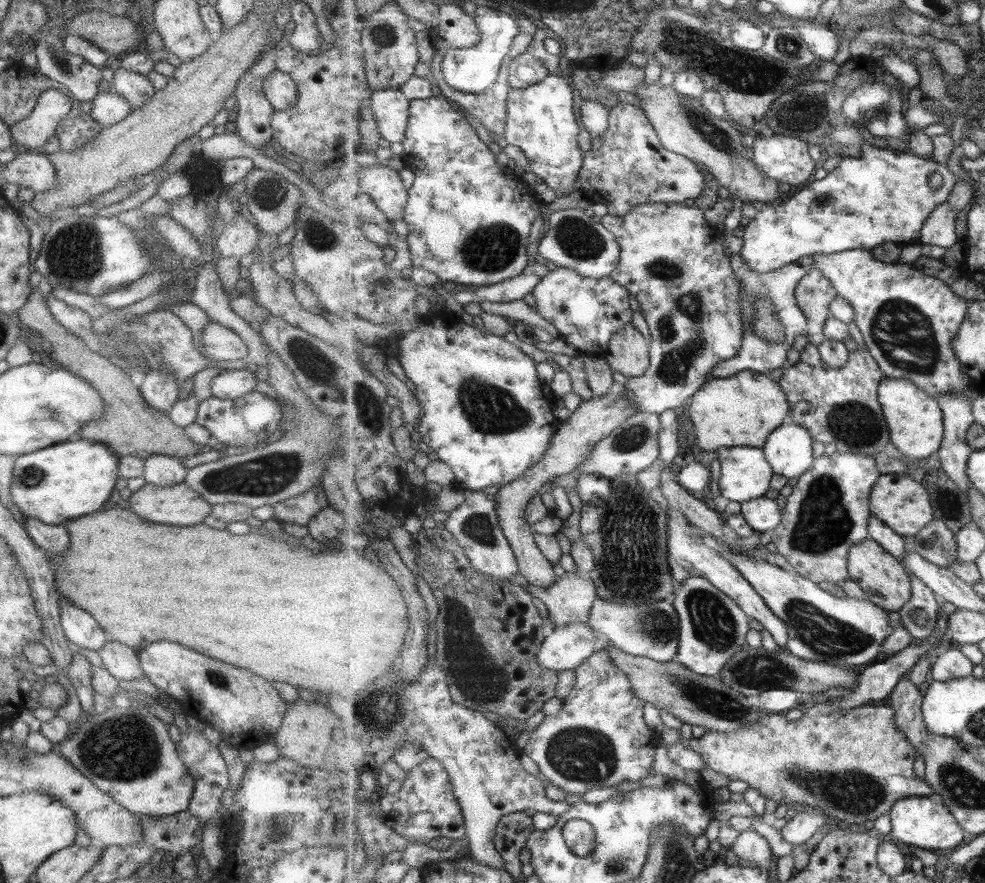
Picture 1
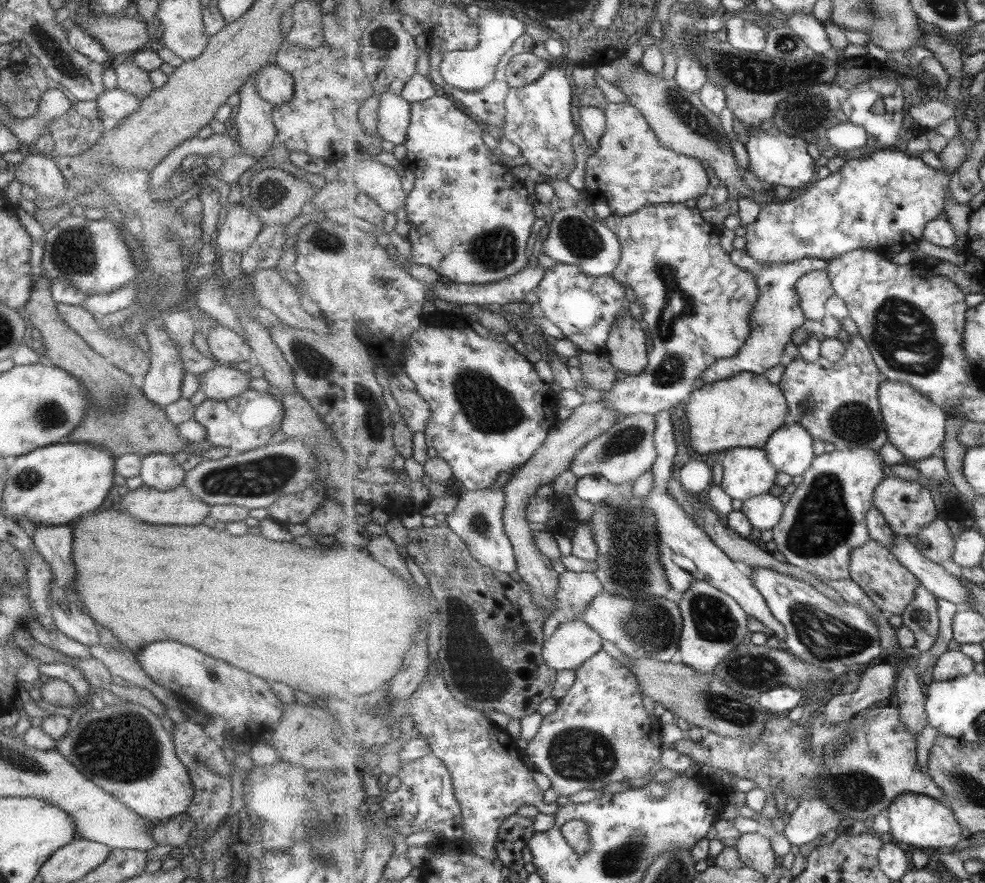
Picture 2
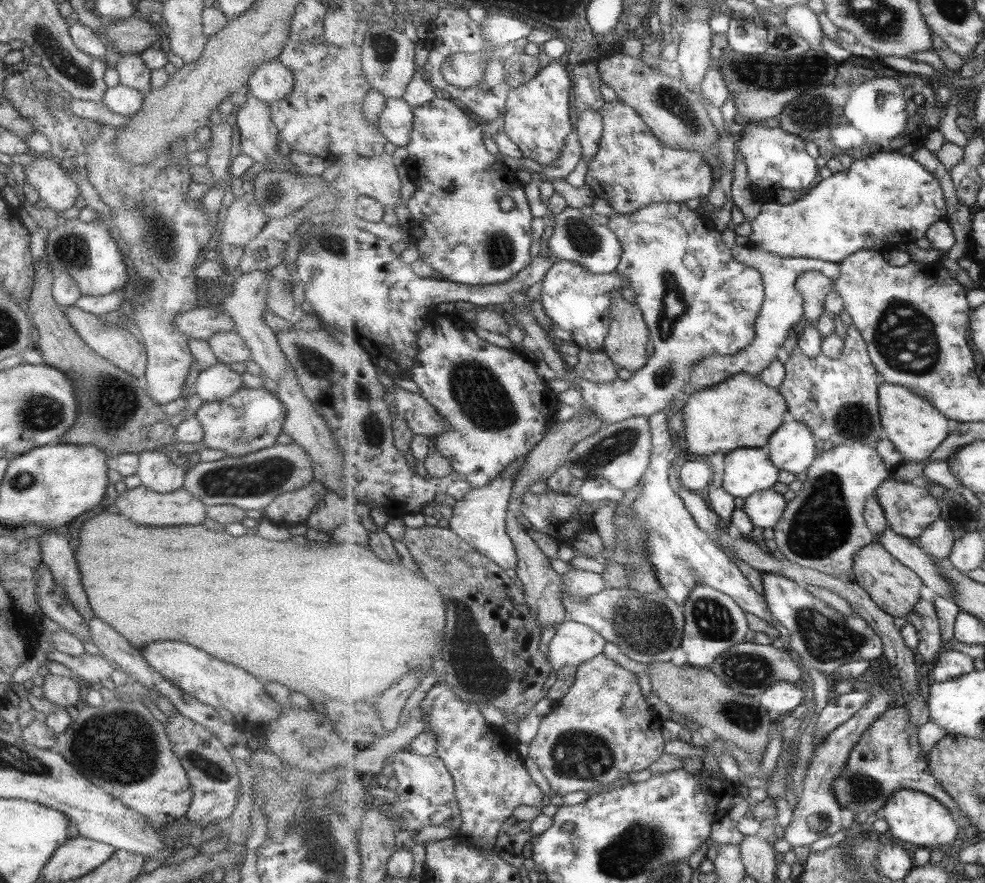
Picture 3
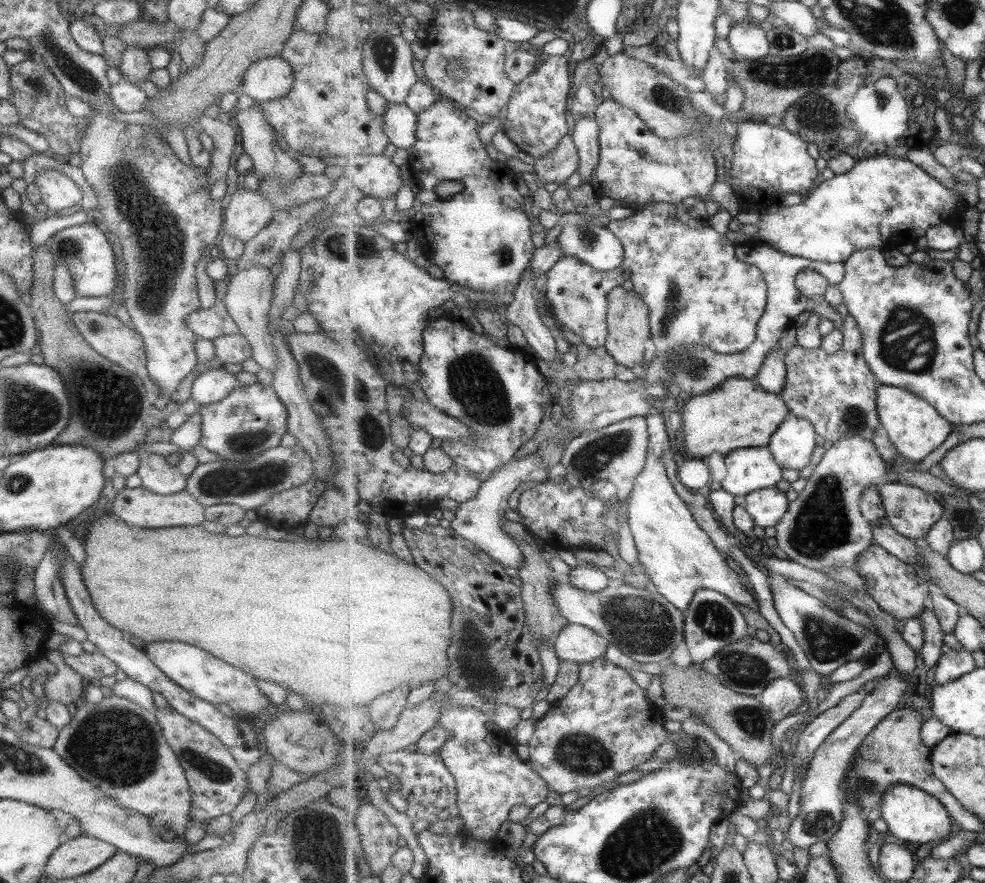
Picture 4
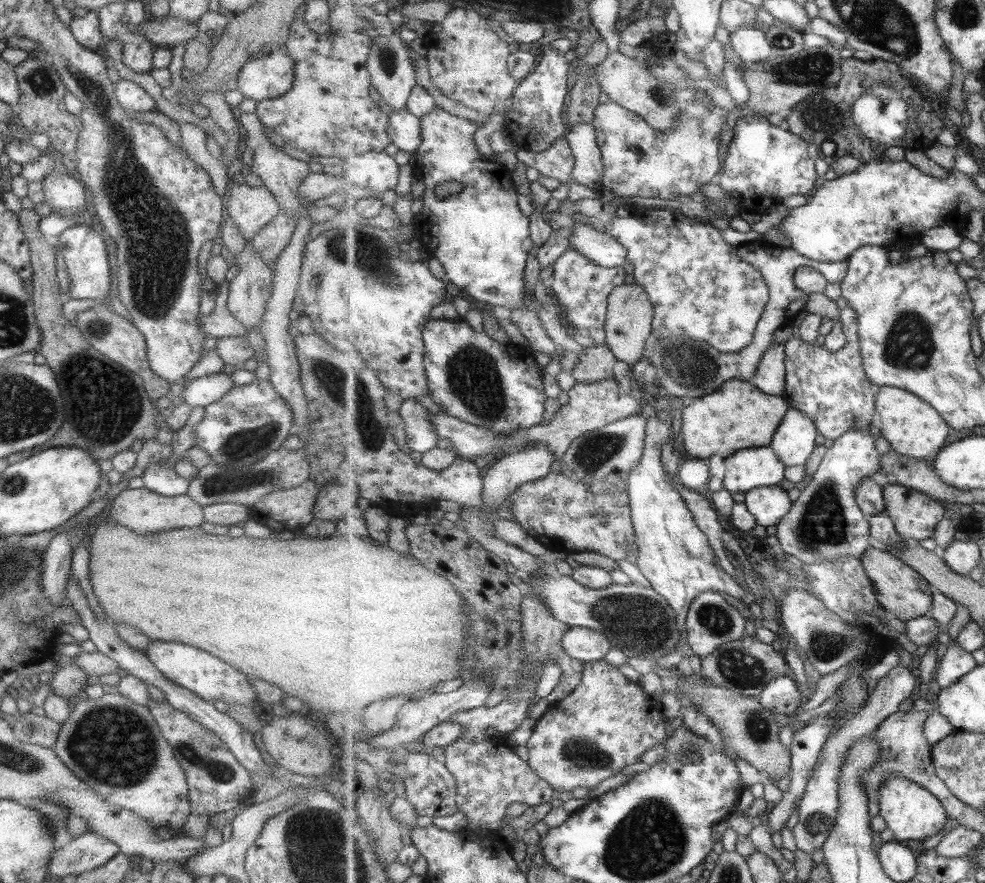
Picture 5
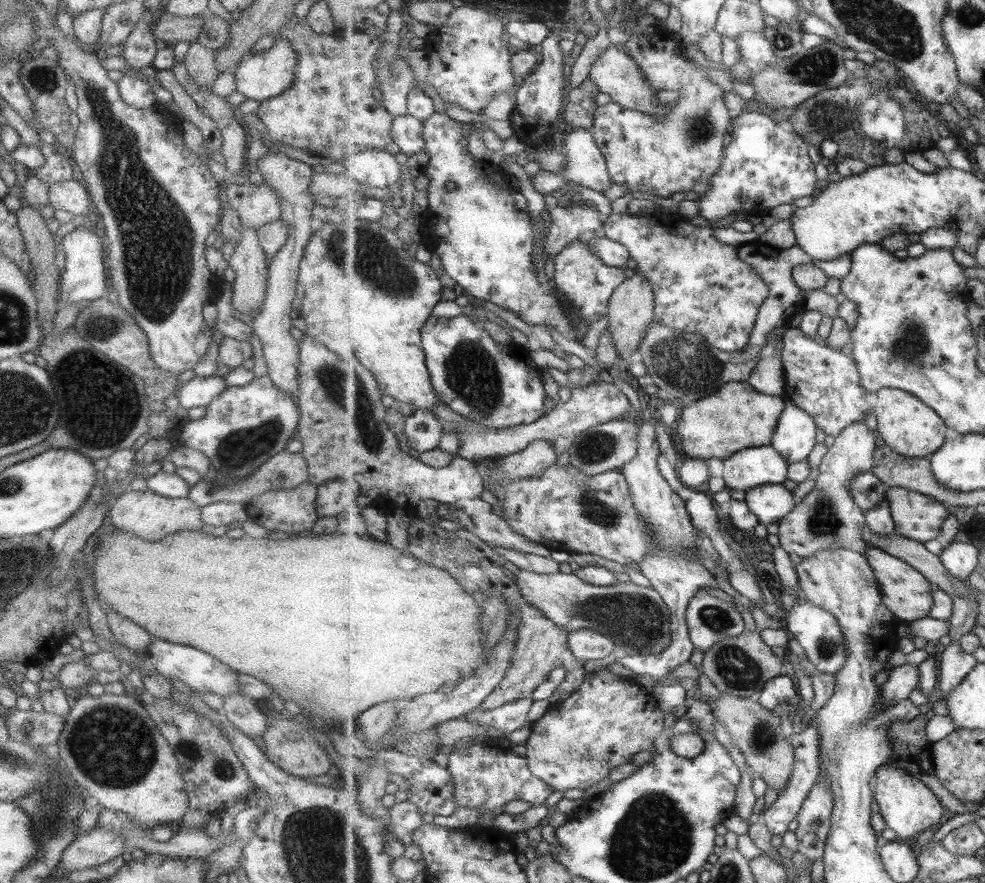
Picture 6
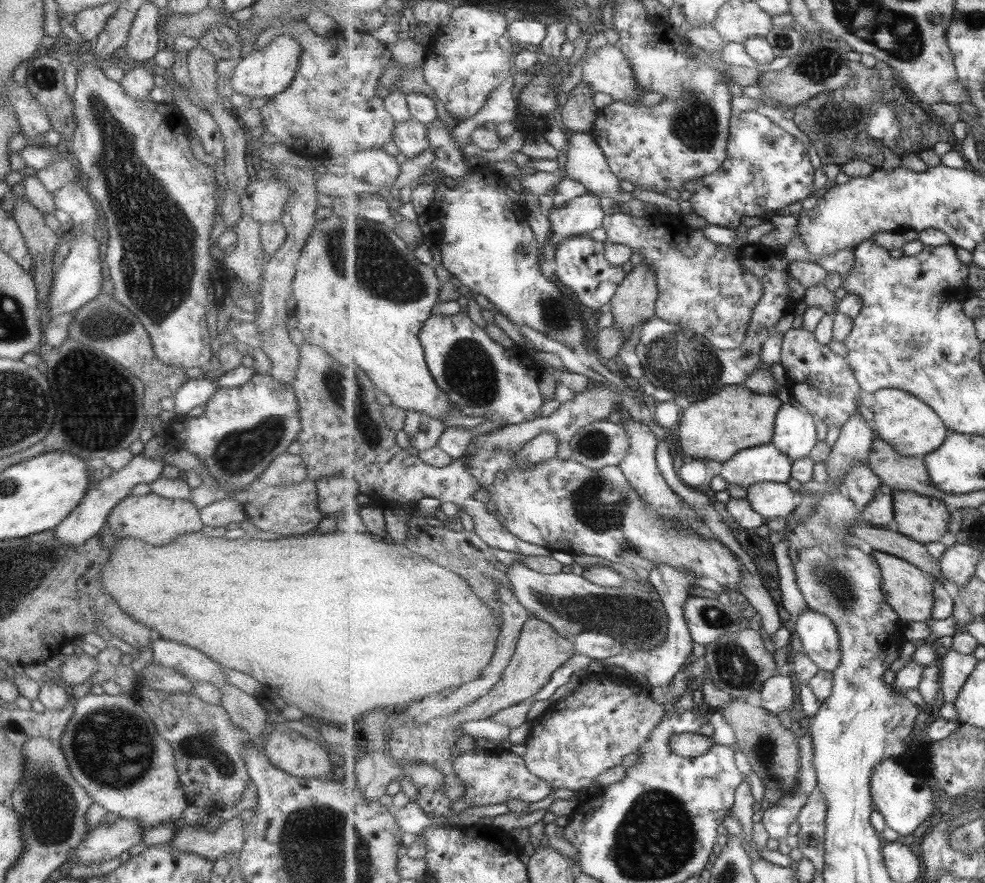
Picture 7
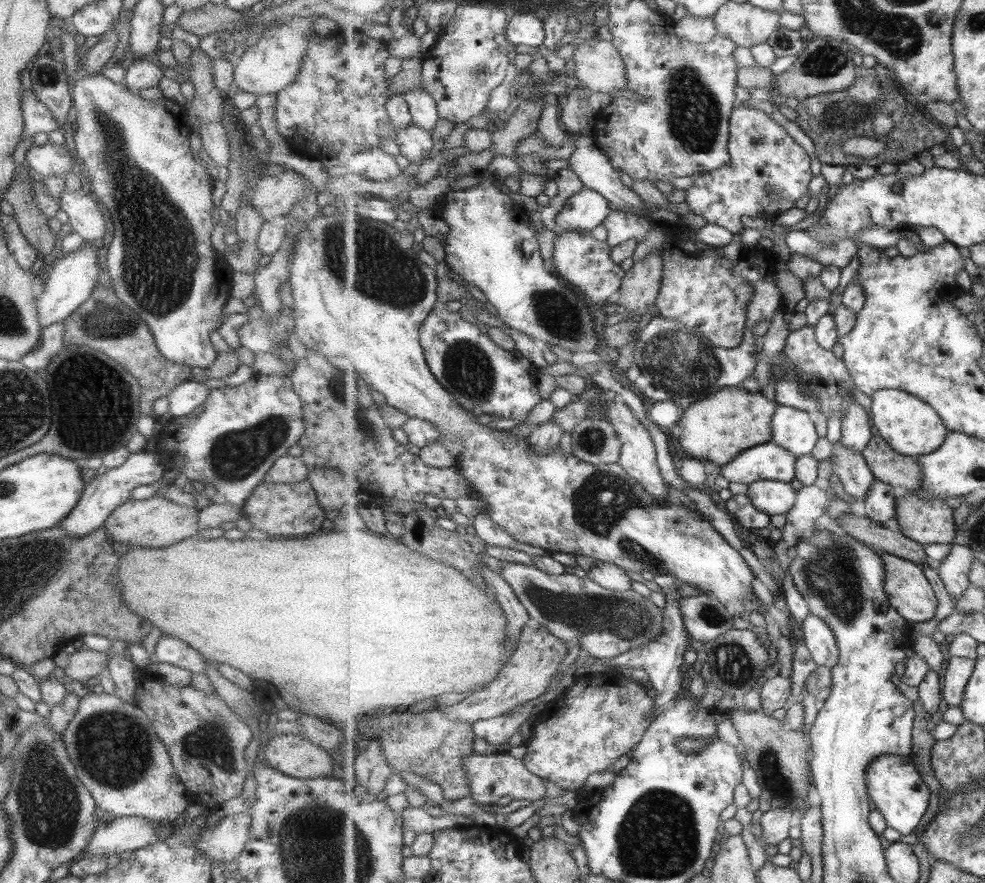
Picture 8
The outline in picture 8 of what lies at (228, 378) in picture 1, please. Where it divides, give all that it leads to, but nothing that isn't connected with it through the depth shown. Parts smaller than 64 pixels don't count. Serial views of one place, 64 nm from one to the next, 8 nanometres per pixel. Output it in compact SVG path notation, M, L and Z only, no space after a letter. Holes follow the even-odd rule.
M187 380L178 386L168 395L171 417L182 417L189 415L193 408L204 404L205 397L210 390L203 385L203 382Z

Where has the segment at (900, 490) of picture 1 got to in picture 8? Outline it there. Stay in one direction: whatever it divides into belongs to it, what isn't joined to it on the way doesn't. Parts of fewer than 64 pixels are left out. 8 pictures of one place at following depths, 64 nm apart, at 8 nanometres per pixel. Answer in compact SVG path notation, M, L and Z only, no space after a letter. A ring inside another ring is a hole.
M907 492L896 501L899 528L913 540L924 544L953 544L957 536L955 509L945 500L928 500Z

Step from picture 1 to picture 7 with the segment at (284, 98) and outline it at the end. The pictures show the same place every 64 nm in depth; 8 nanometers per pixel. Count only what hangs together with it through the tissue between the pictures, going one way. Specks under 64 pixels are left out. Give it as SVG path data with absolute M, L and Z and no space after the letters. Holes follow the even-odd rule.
M280 33L262 48L251 49L249 54L237 60L234 66L230 79L233 92L253 98L272 97L285 90L296 73L300 52L299 41L287 33Z

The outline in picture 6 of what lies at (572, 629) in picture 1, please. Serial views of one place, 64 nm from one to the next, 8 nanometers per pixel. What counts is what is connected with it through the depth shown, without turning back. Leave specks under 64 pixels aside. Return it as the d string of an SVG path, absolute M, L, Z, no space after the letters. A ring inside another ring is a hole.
M577 630L569 636L569 647L579 661L599 660L618 652L615 640L599 631Z

